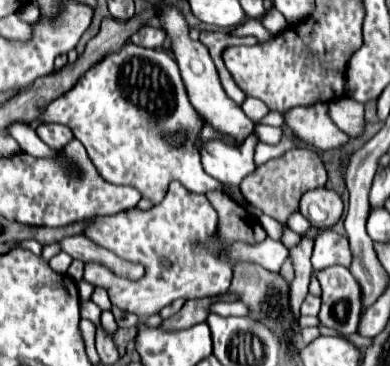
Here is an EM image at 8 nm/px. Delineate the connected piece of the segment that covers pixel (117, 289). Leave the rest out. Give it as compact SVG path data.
M173 180L169 184L169 190L161 204L157 204L151 210L139 210L129 208L121 214L113 216L95 216L87 220L83 234L97 242L101 248L111 250L115 256L119 256L125 262L135 262L145 268L145 276L141 280L129 280L123 276L117 276L111 268L105 268L105 264L89 262L85 264L83 280L101 286L109 292L109 298L113 306L117 306L123 312L137 314L139 320L147 320L149 316L157 314L163 306L171 304L177 298L207 298L225 294L231 278L233 278L233 264L241 260L257 262L267 270L279 272L289 250L283 246L283 242L265 238L259 244L247 244L247 242L233 242L227 250L215 254L205 244L215 238L217 234L217 212L207 200L205 194L195 194L187 190L181 182Z

